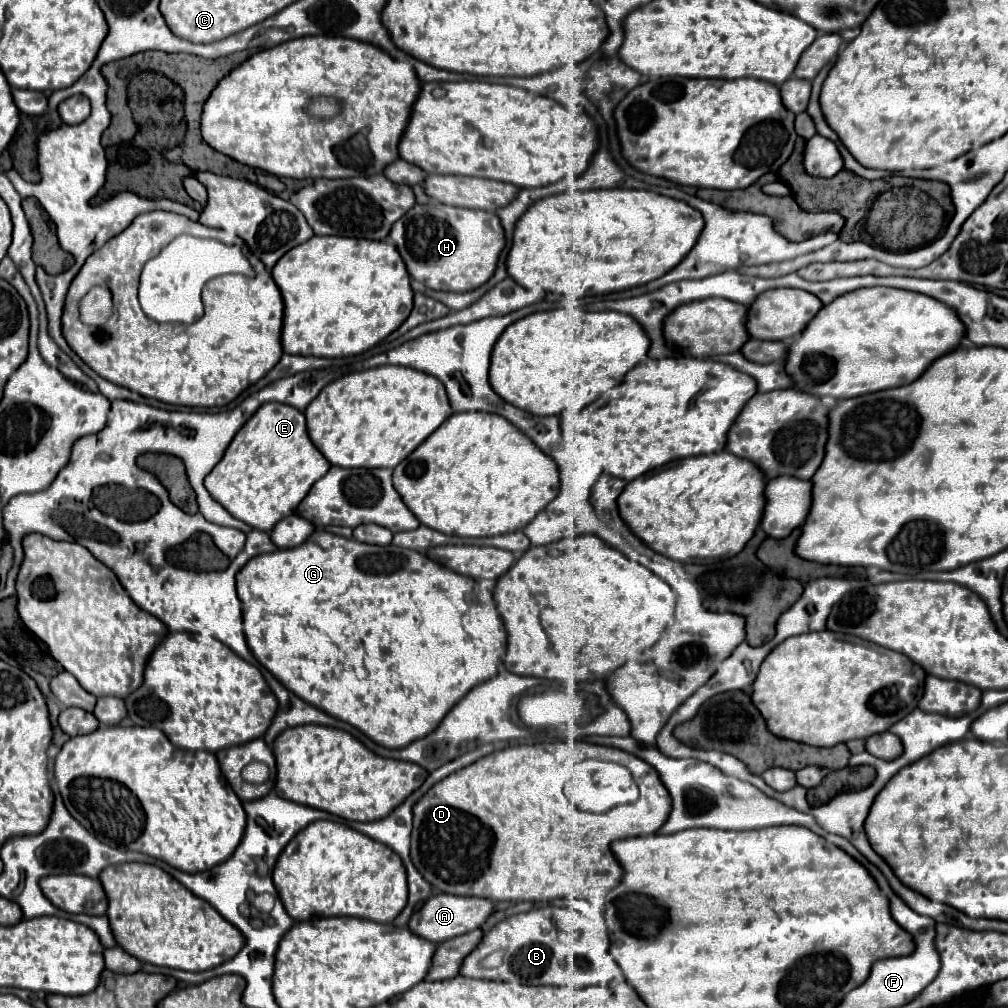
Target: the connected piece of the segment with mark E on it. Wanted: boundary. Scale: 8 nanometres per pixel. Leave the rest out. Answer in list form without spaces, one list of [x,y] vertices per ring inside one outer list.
[[[267,402],[235,434],[225,456],[207,474],[205,488],[237,520],[271,532],[281,518],[295,512],[309,488],[325,476],[329,466],[307,436],[303,412],[287,404]]]

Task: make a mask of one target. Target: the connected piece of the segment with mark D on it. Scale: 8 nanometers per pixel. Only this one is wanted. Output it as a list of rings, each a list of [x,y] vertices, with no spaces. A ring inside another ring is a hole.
[[[579,740],[523,744],[497,750],[479,758],[477,762],[449,774],[437,786],[429,788],[425,796],[413,806],[411,832],[411,860],[421,876],[439,892],[457,896],[479,896],[487,900],[555,900],[555,898],[591,898],[605,896],[617,886],[623,876],[621,866],[611,854],[609,844],[621,838],[655,834],[667,820],[671,810],[671,796],[661,784],[655,768],[637,756],[617,748],[587,744]],[[597,758],[623,764],[631,770],[639,784],[641,796],[633,804],[611,808],[605,814],[589,814],[573,808],[563,794],[561,766],[573,766],[577,760]]]

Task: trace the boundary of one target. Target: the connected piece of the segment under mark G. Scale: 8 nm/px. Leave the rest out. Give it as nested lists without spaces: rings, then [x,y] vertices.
[[[315,530],[309,536],[307,544],[287,550],[275,550],[271,554],[261,554],[249,560],[237,574],[237,594],[243,612],[243,634],[249,644],[249,650],[259,660],[259,664],[265,666],[291,692],[295,692],[295,696],[301,696],[301,700],[305,700],[307,704],[323,708],[323,712],[329,712],[329,716],[355,726],[375,744],[385,748],[405,748],[413,740],[419,740],[429,732],[433,732],[437,724],[443,720],[443,716],[471,688],[475,688],[477,684],[489,680],[493,674],[499,672],[501,656],[505,652],[505,628],[499,618],[493,594],[487,588],[479,586],[473,578],[459,576],[457,572],[439,566],[425,554],[419,554],[409,548],[399,548],[393,544],[389,546],[363,544],[357,540],[335,536],[325,530]]]

